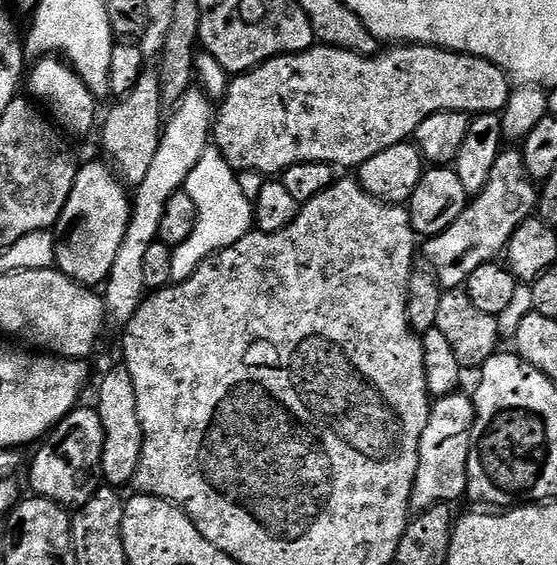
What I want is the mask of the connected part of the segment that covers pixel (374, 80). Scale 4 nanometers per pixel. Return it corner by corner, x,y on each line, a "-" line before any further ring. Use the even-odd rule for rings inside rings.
396,44
385,47
374,56
359,56
350,50
330,48
327,46
313,46
305,52
295,52
289,56
275,56
273,60
267,60
265,64
259,64
248,72
233,75
228,81
228,89
224,92
218,104
218,111
214,116
214,147
220,151
224,161
237,173
256,171
263,174
283,174
286,169
302,162
322,162
344,168
355,169
364,164
374,154
386,150
395,144
405,143
409,138
415,137
416,128
422,126
430,114
439,112
467,112
469,117
482,114
503,113
506,102
510,98
514,84
513,81
494,62
484,60
480,56
471,56
469,52
451,52
445,48
435,48
429,44

